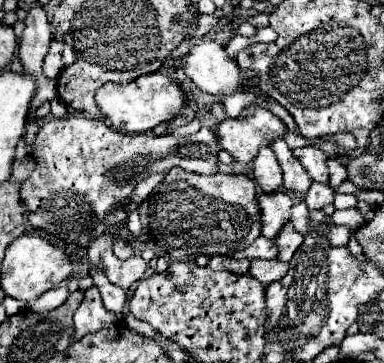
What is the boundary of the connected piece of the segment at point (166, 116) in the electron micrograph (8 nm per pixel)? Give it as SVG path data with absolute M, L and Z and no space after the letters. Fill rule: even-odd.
M156 71L150 75L140 75L138 79L134 79L128 85L106 83L98 89L96 101L116 131L120 131L120 133L146 133L150 129L154 129L156 125L178 117L184 103L186 103L186 97L184 97L182 87L172 77L166 77L160 71Z

